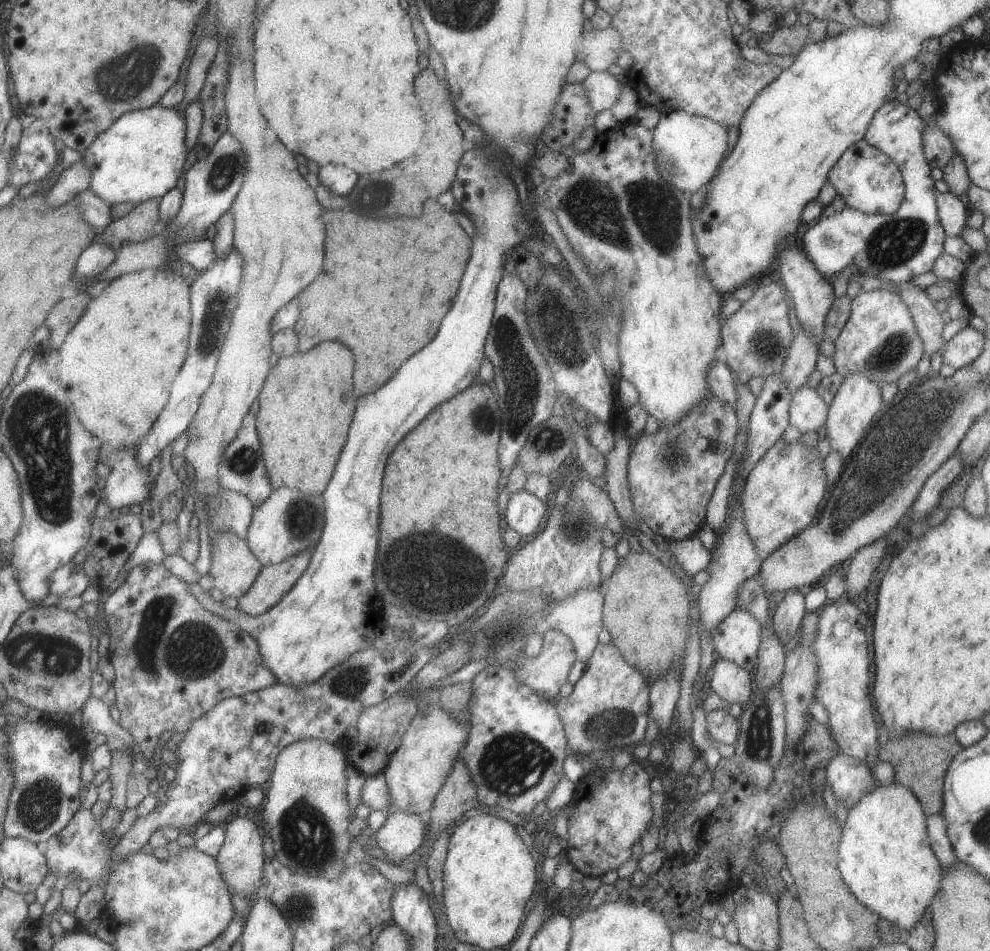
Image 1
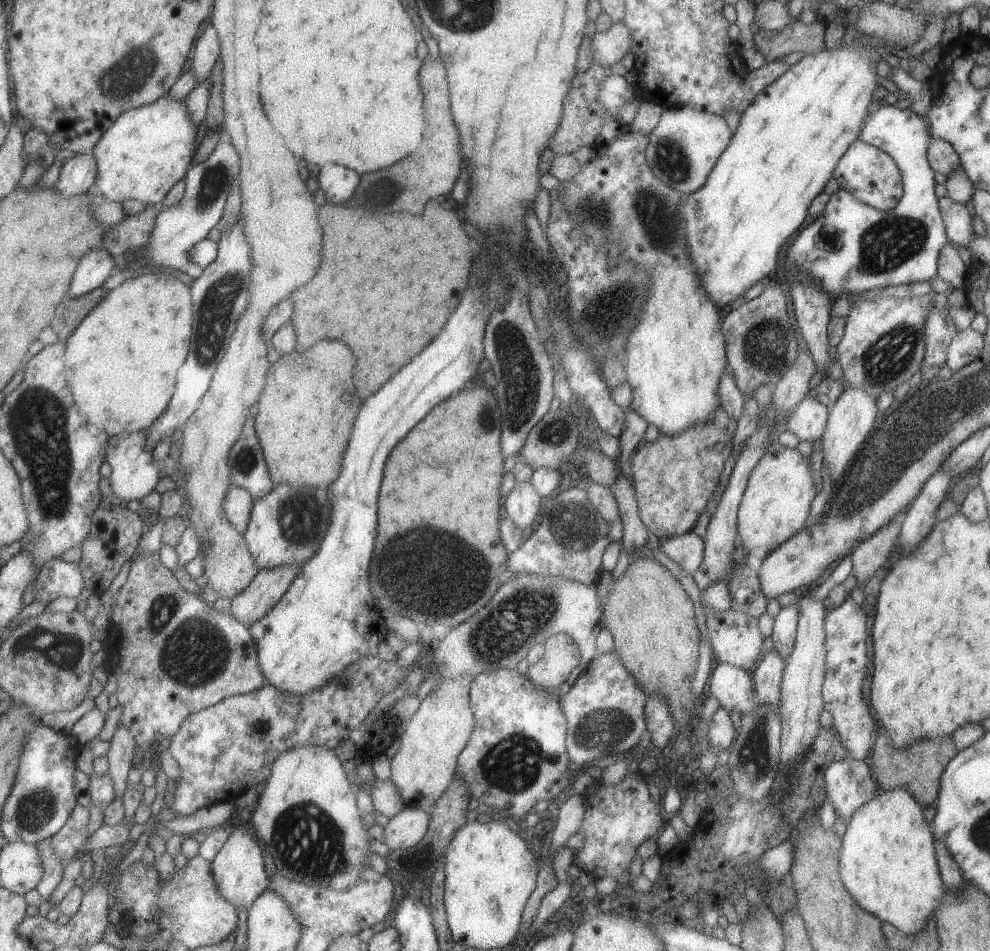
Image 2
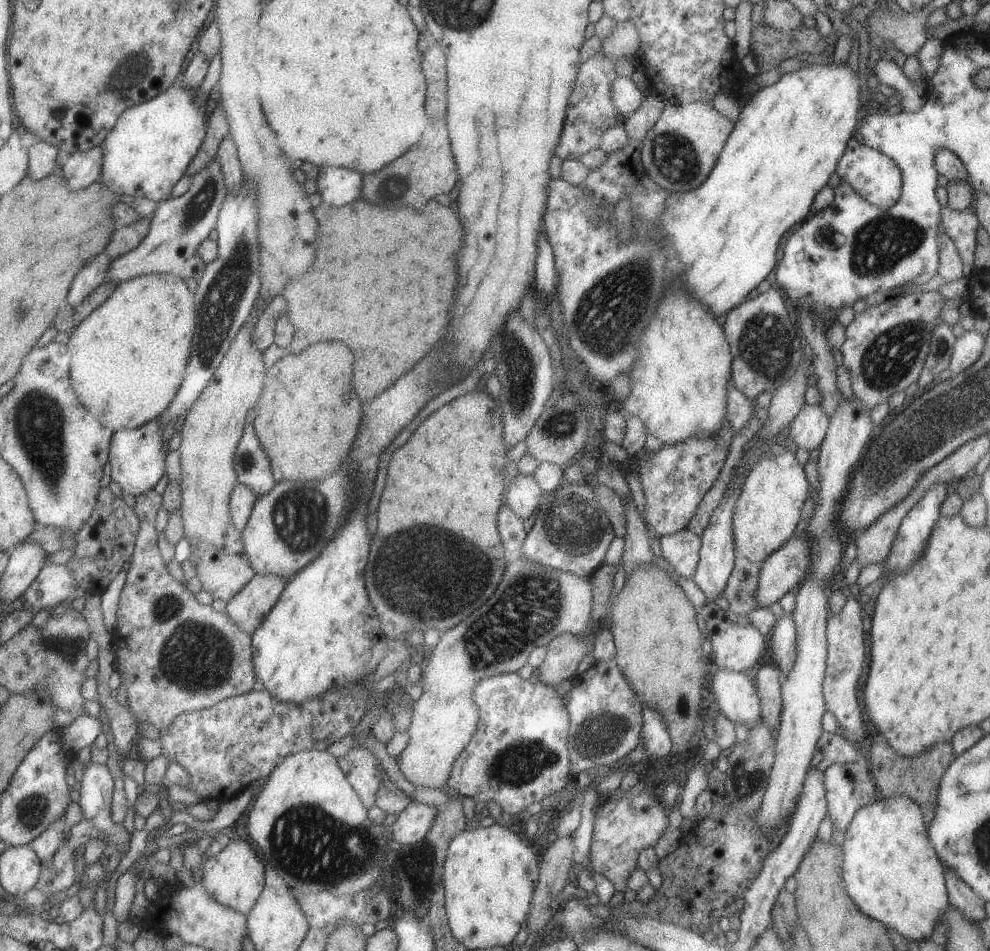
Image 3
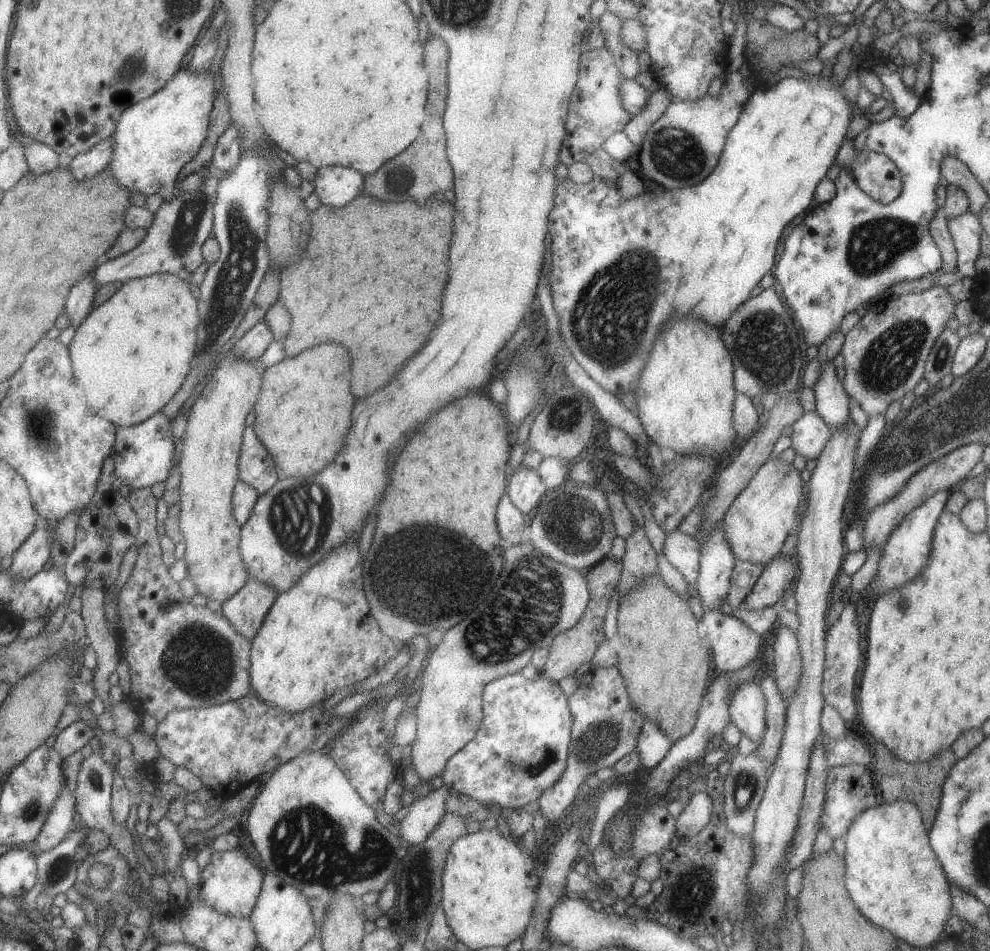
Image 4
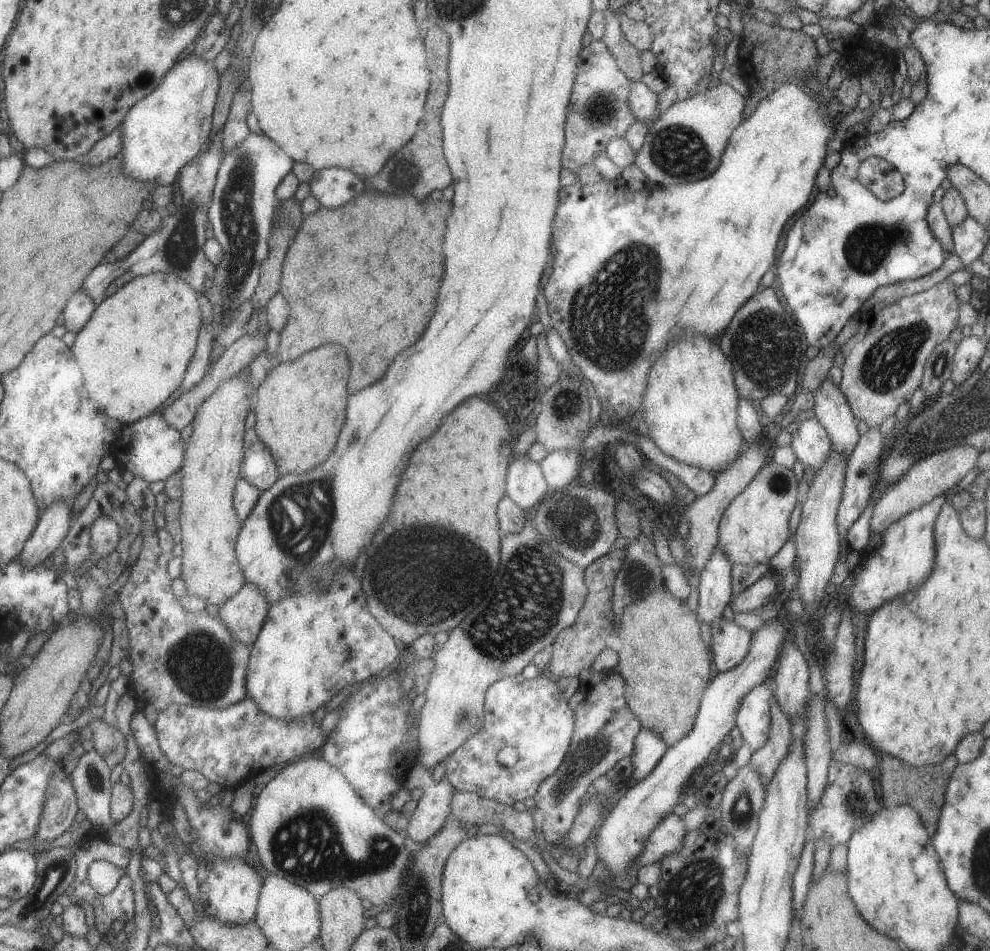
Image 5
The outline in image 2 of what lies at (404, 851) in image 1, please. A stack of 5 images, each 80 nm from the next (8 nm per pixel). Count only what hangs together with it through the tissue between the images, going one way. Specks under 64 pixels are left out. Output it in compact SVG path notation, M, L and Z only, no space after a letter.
M404 806L383 827L384 844L389 851L405 850L417 844L428 829L429 812L419 807Z

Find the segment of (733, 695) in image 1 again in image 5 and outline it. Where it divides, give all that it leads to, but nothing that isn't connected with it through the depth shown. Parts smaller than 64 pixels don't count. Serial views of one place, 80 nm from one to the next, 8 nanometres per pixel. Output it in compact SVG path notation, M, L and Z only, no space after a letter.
M770 681L758 684L740 702L735 724L742 742L752 751L763 748L770 729L770 701L774 696Z

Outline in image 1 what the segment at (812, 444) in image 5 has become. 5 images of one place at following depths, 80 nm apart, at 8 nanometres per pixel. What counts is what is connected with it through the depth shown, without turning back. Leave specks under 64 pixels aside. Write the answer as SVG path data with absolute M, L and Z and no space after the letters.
M801 387L795 391L788 406L788 424L803 433L816 433L826 423L828 406L814 389Z

